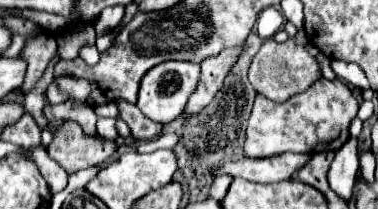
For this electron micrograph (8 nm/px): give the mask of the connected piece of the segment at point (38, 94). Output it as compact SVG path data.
M50 65L50 69L46 71L46 77L42 77L42 81L38 81L38 89L30 95L24 97L24 109L36 119L36 123L44 129L46 127L46 119L42 117L42 109L44 109L44 99L46 99L46 87L50 85L52 81L52 71L54 71L54 65Z

